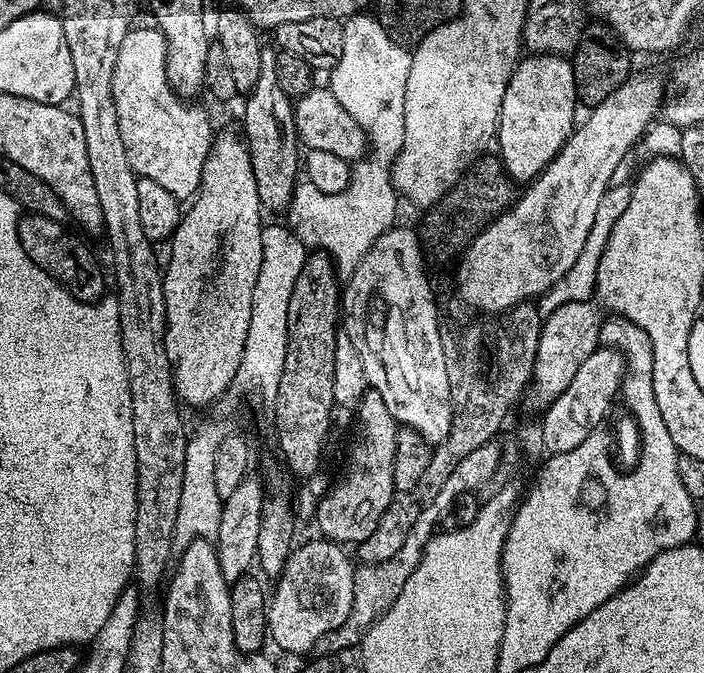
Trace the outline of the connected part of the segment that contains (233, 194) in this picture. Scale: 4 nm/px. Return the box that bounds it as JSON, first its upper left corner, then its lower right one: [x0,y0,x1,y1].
[163,128,264,408]

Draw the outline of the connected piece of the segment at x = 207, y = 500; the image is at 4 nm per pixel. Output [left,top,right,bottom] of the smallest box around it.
[176,420,229,550]

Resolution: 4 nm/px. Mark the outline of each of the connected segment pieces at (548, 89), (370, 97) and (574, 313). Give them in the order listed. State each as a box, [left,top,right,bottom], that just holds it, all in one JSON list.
[[495,54,578,181],[286,14,411,277],[530,300,602,410]]

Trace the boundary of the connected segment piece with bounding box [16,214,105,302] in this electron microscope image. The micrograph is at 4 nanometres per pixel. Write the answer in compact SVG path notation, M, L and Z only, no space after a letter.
M24 214L17 224L18 238L22 242L22 250L32 259L37 266L48 276L56 279L72 296L79 300L95 302L105 295L104 272L96 261L96 256L75 236L67 232L63 223L51 220L48 217Z

